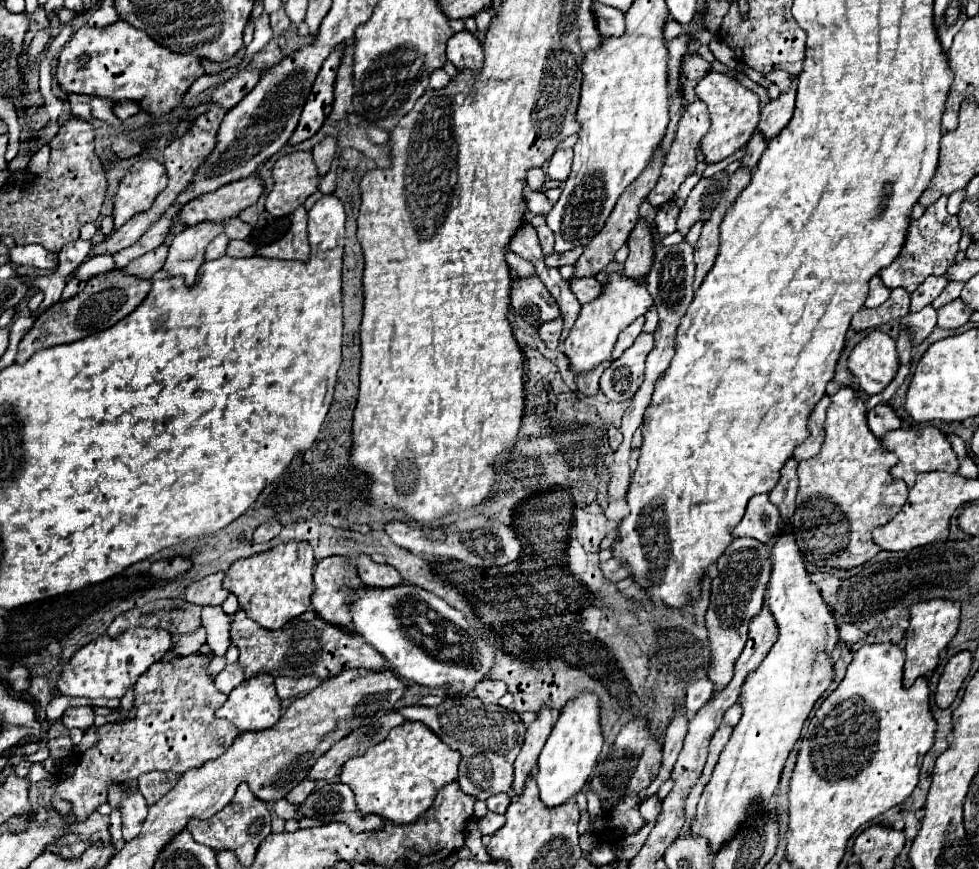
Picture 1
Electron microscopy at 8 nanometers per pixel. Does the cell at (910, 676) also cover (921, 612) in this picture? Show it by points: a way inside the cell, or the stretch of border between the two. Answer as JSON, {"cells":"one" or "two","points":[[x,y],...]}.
{"cells":"one","points":[[924,633]]}

